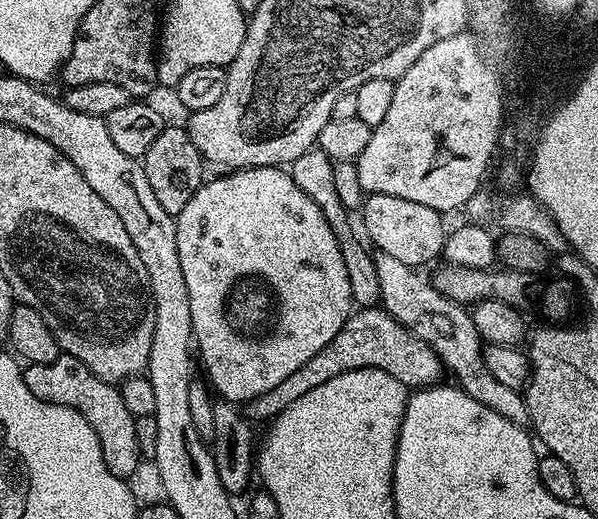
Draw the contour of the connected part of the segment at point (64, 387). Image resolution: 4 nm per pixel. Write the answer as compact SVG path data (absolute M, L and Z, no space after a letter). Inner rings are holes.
M66 355L53 359L53 363L28 364L23 369L23 378L25 387L29 387L37 399L77 411L84 422L97 431L97 439L101 439L101 455L105 455L105 467L109 467L113 475L124 479L133 475L141 460L134 426L136 418L129 407L125 407L125 399L121 399L119 389L112 382L93 375L93 371L89 371L81 359Z

